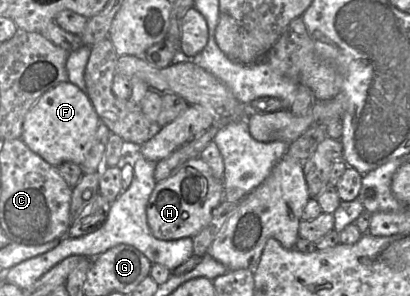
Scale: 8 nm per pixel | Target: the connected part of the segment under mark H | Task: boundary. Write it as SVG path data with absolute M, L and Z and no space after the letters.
M201 157L192 158L174 175L156 183L147 203L147 223L152 234L160 240L193 238L208 225L213 210L223 200L223 182L213 176L211 168Z

